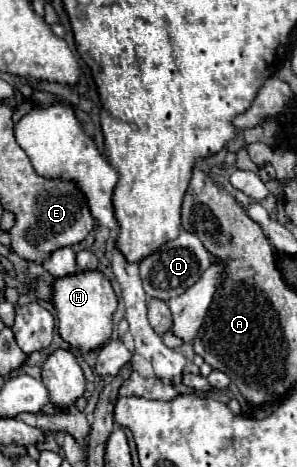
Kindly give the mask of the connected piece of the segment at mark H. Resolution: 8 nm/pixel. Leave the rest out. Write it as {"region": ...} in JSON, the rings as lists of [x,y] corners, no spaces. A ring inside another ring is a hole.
{"region":[[[84,272],[66,278],[58,278],[54,282],[54,306],[58,312],[58,332],[70,344],[72,350],[82,354],[96,352],[110,340],[112,334],[112,314],[118,306],[116,294],[110,286],[110,280],[98,272]]]}

